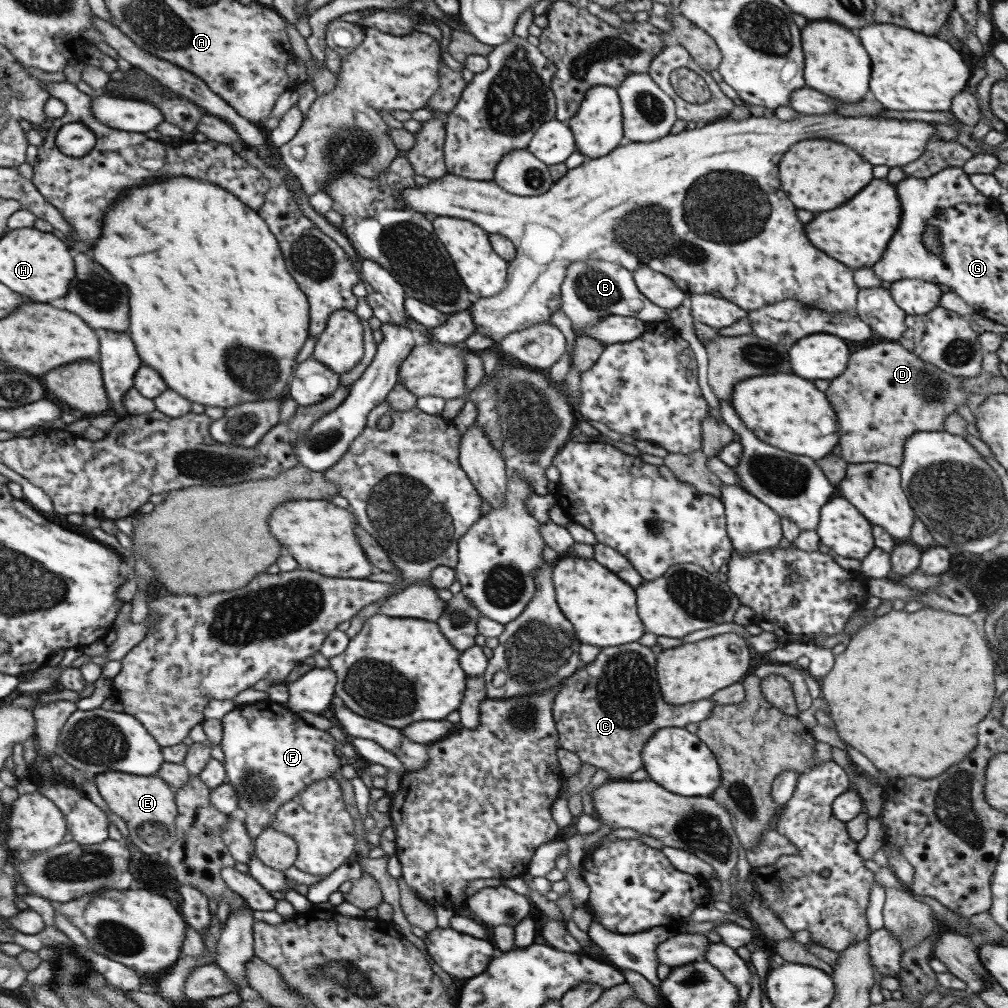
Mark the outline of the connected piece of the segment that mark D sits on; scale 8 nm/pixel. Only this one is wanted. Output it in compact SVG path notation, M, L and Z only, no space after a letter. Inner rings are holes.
M883 341L878 344L867 346L866 348L861 348L860 350L857 350L857 352L851 352L845 370L843 370L840 376L833 378L833 380L831 380L831 384L829 384L829 388L825 390L825 396L827 396L827 400L829 400L829 404L831 404L831 408L833 408L833 410L837 410L837 426L839 428L839 440L837 444L838 455L846 464L881 463L898 468L899 464L901 464L901 460L903 460L903 445L905 439L911 433L943 431L944 418L949 415L958 415L955 413L955 408L957 408L957 406L966 405L965 402L967 398L972 396L973 393L967 393L967 391L963 391L963 389L961 389L963 380L965 379L961 377L953 377L950 374L943 372L936 366L925 363L925 361L921 361L919 357L915 357L913 353L907 351L907 349L903 349L897 342Z

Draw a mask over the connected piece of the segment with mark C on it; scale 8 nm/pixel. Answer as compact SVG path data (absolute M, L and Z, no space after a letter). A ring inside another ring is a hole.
M637 642L601 648L593 661L563 679L551 707L558 746L576 754L582 763L605 770L608 778L625 780L642 767L640 752L655 731L705 720L714 705L710 697L679 706L663 702L653 678L655 658L647 646ZM647 674L651 676L649 682Z

